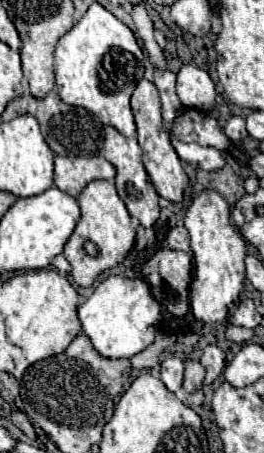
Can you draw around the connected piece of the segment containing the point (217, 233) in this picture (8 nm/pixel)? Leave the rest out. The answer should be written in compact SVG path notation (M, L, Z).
M202 191L190 205L186 219L190 231L190 247L194 255L194 277L190 283L190 307L198 321L216 323L228 317L228 306L237 307L244 285L244 257L246 245L242 235L230 223L230 207L222 195L214 191Z

